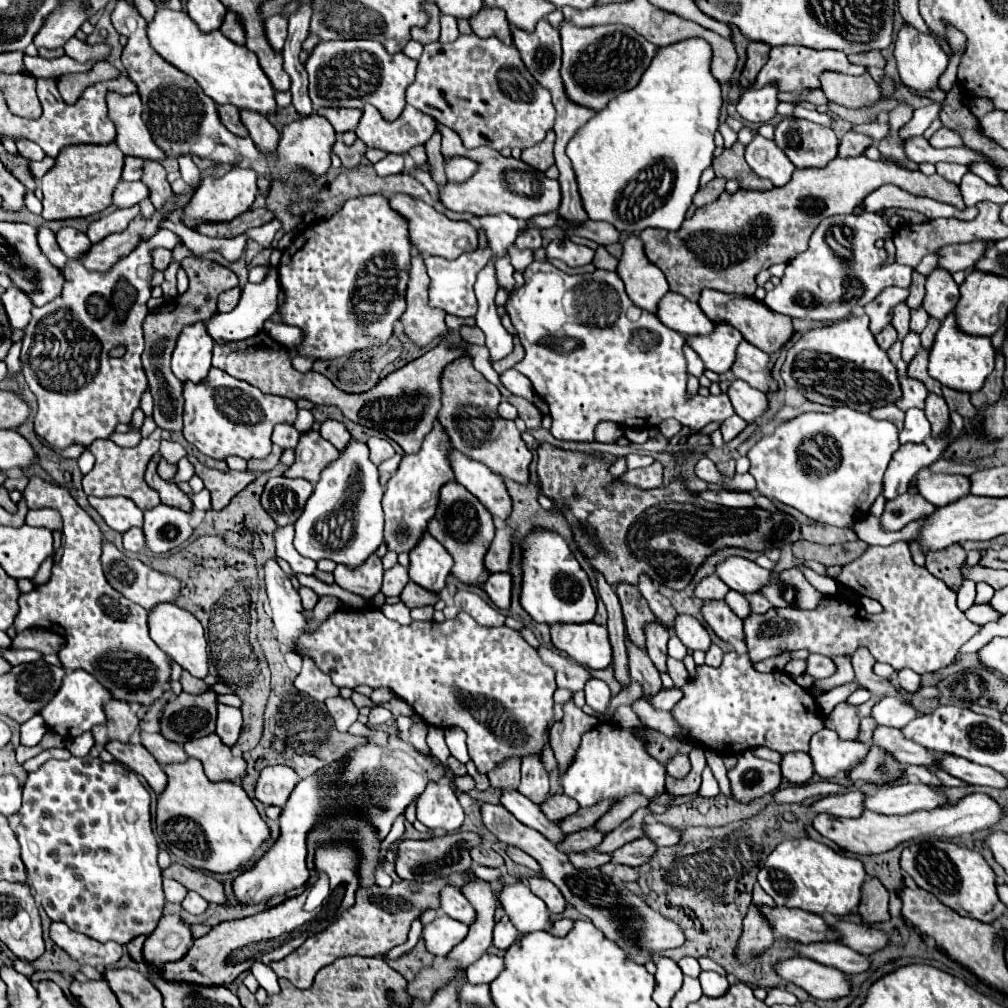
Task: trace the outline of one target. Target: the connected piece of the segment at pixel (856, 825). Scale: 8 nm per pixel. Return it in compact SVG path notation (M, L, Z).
M971 794L959 800L955 806L945 806L945 808L935 808L935 810L917 810L911 814L903 816L885 816L885 814L875 814L875 812L863 812L861 818L835 818L827 814L817 814L813 820L813 828L823 836L835 842L841 850L851 852L851 854L861 854L861 856L871 856L871 854L883 854L893 850L897 844L915 840L915 838L955 838L961 834L973 834L977 830L989 828L999 818L1003 816L1003 810L995 800L991 800L985 794Z

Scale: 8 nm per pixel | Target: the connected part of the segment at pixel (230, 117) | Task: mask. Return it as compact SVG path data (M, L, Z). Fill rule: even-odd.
M221 104L221 106L217 106L217 112L219 112L219 120L225 124L225 128L229 132L233 132L235 136L241 136L241 138L247 136L247 130L239 120L239 110L233 104Z

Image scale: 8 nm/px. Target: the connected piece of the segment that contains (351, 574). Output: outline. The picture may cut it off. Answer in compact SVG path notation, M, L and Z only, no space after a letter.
M371 554L367 562L357 570L349 570L347 566L339 564L333 576L343 590L361 596L365 600L365 606L373 606L373 596L381 590L383 566L381 566L381 560L375 554Z

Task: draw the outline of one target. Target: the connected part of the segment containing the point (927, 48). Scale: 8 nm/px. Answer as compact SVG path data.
M907 22L897 32L893 54L901 82L921 92L937 88L937 80L949 62L947 52L933 36L919 32Z

